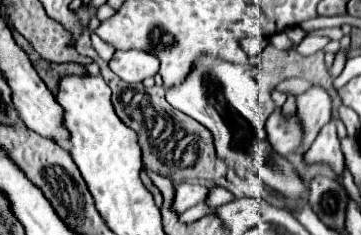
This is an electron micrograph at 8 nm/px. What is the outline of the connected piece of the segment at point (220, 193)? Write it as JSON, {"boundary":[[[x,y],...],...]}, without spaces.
{"boundary":[[[212,187],[210,193],[208,193],[208,197],[206,197],[206,203],[210,207],[218,207],[218,205],[230,203],[232,199],[234,199],[234,195],[228,189],[224,189],[224,187]]]}

